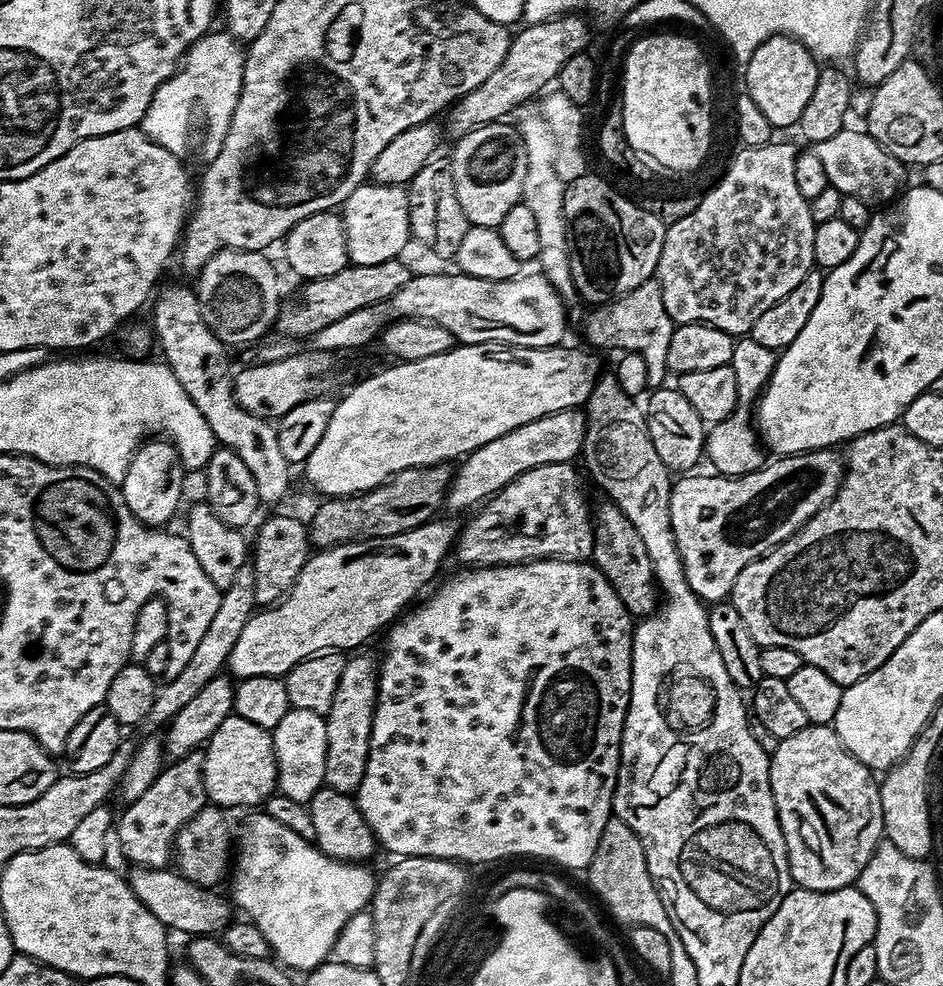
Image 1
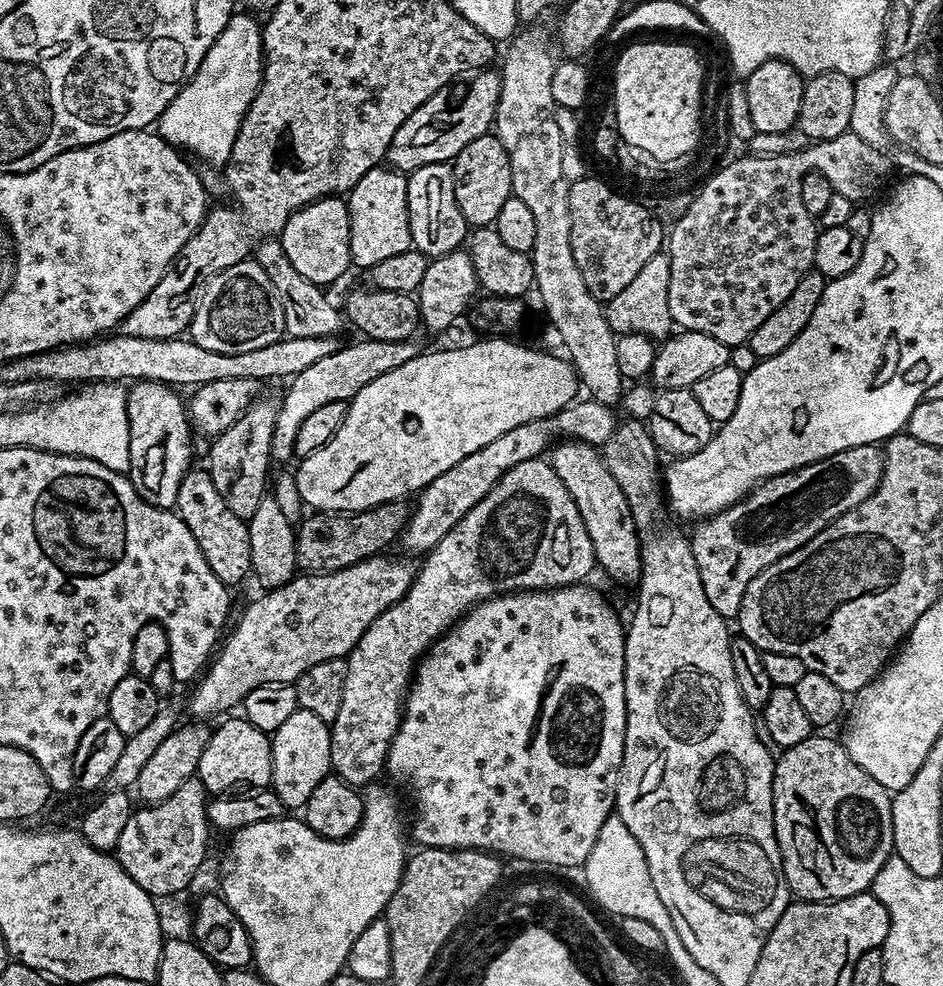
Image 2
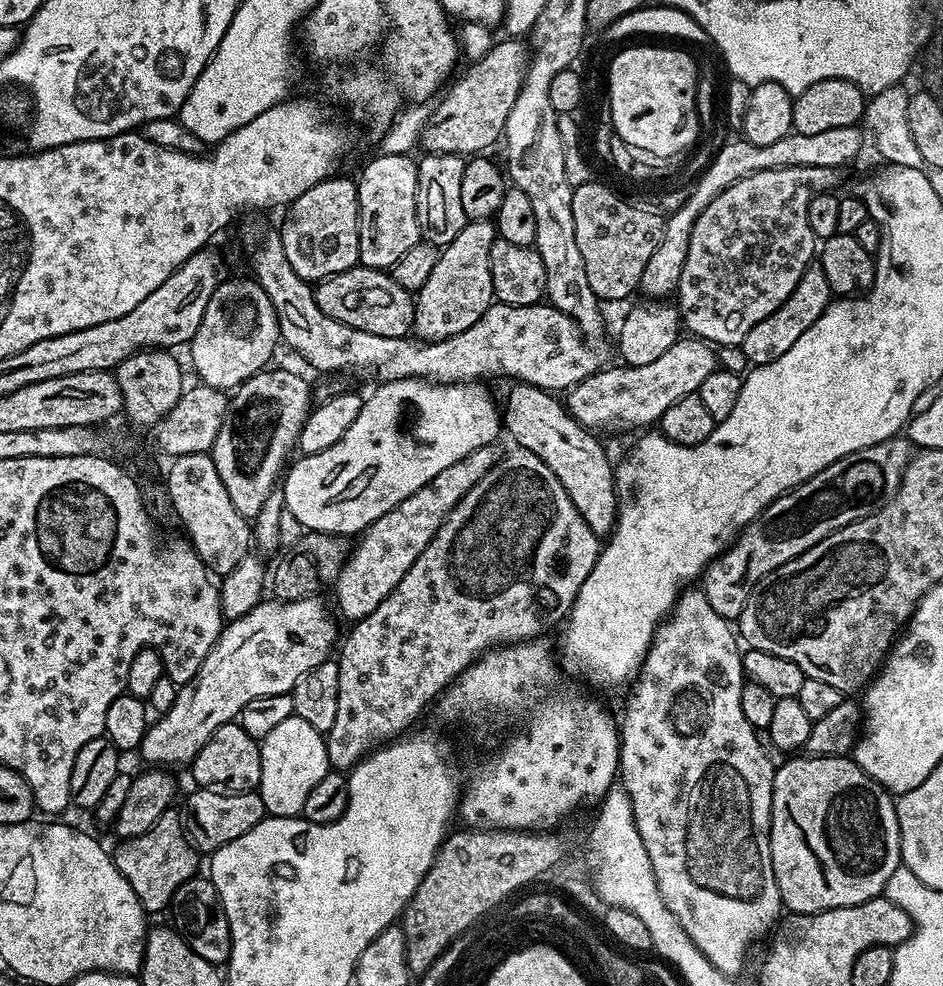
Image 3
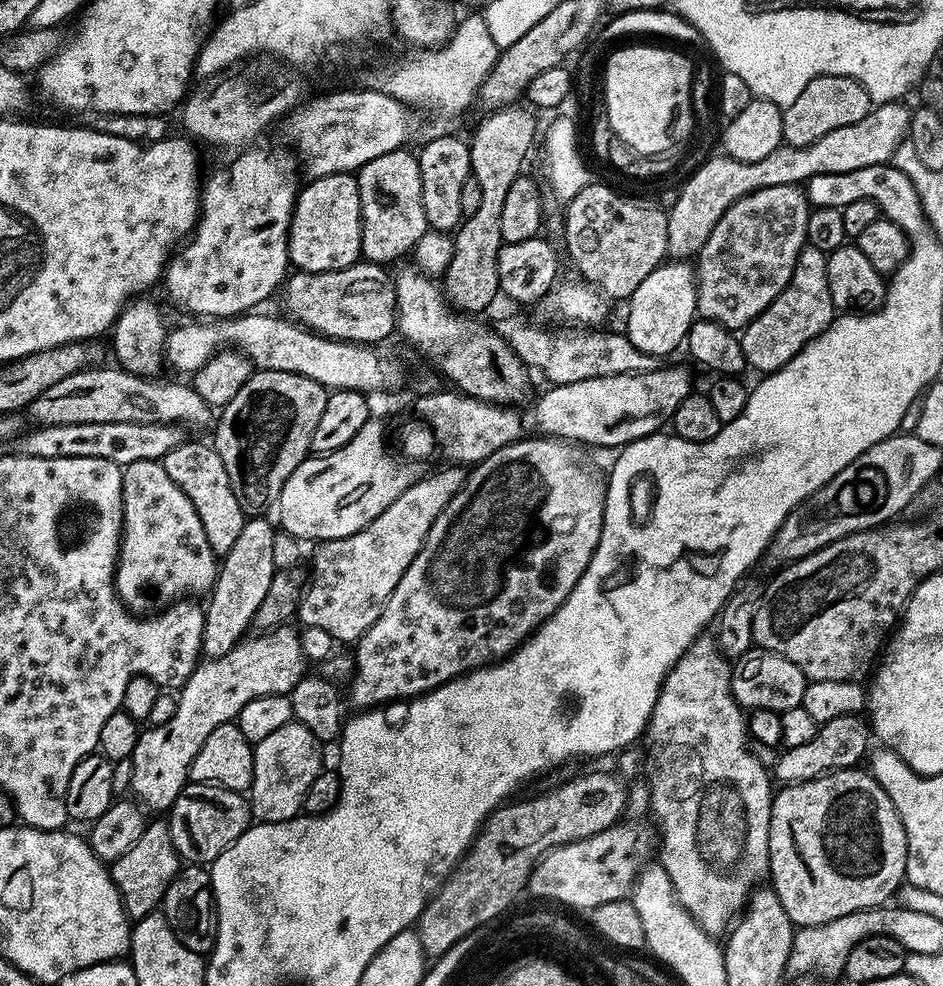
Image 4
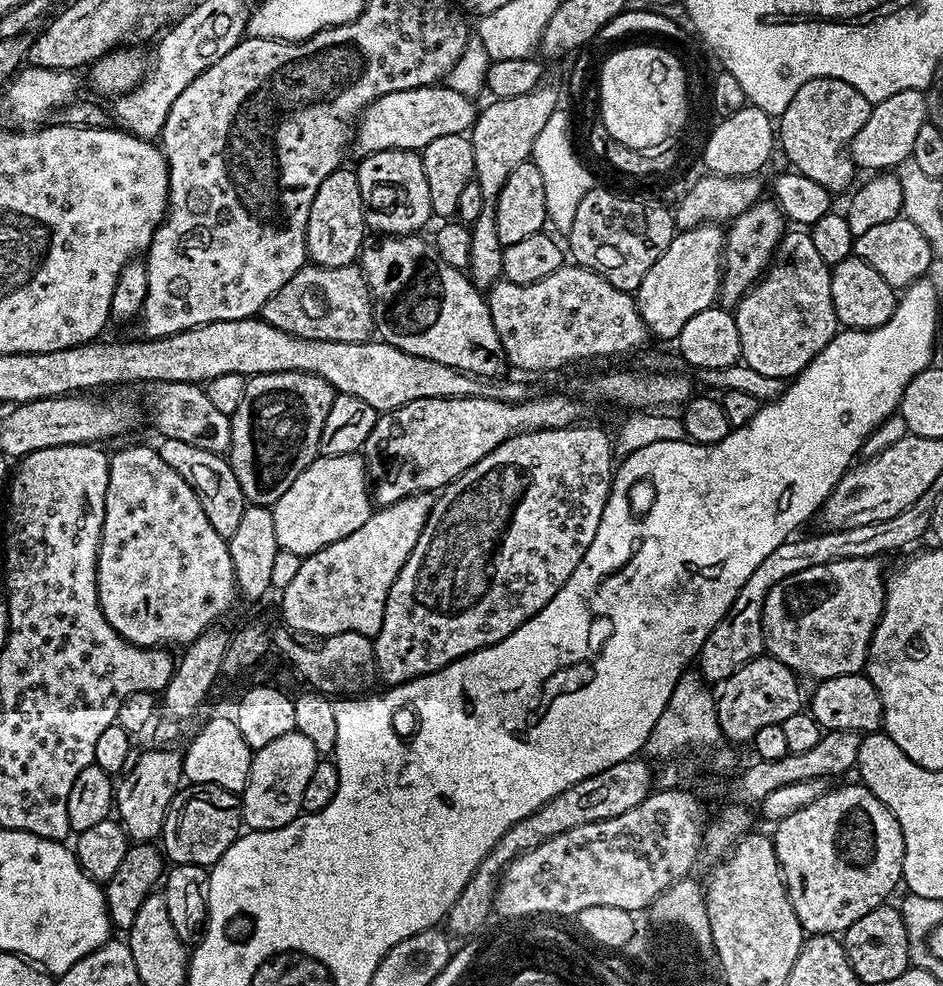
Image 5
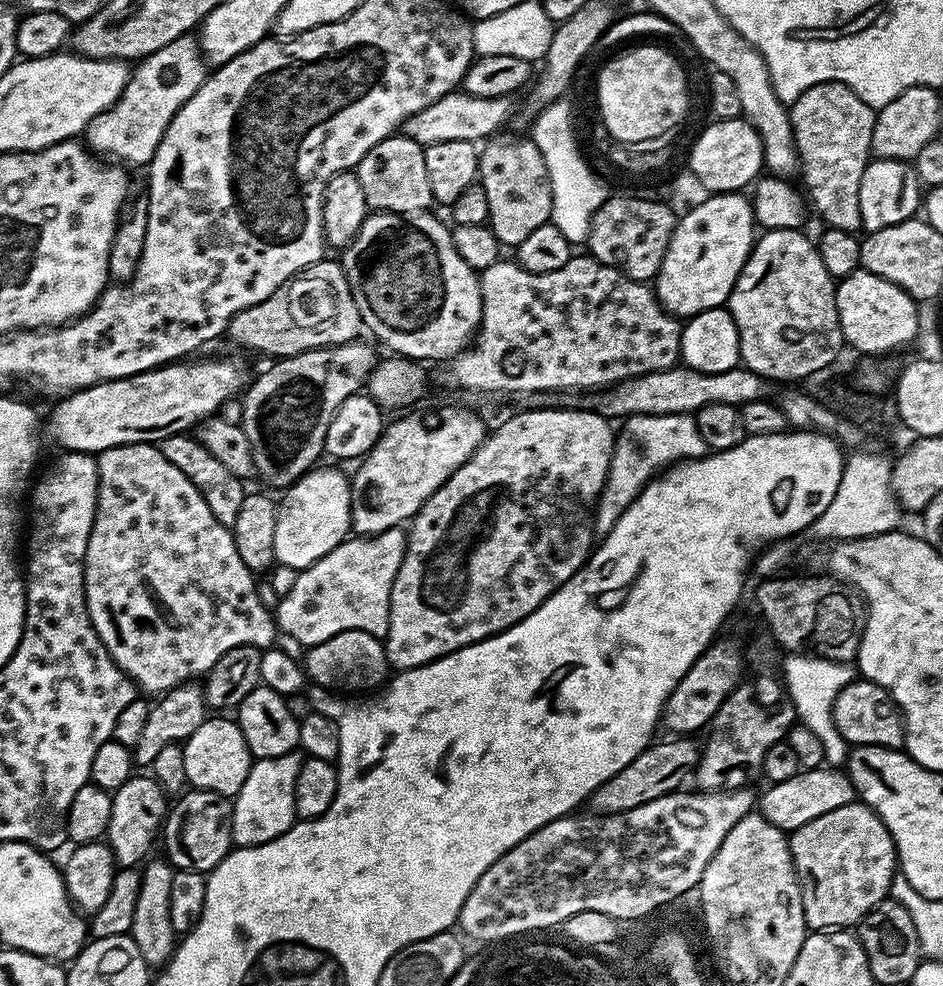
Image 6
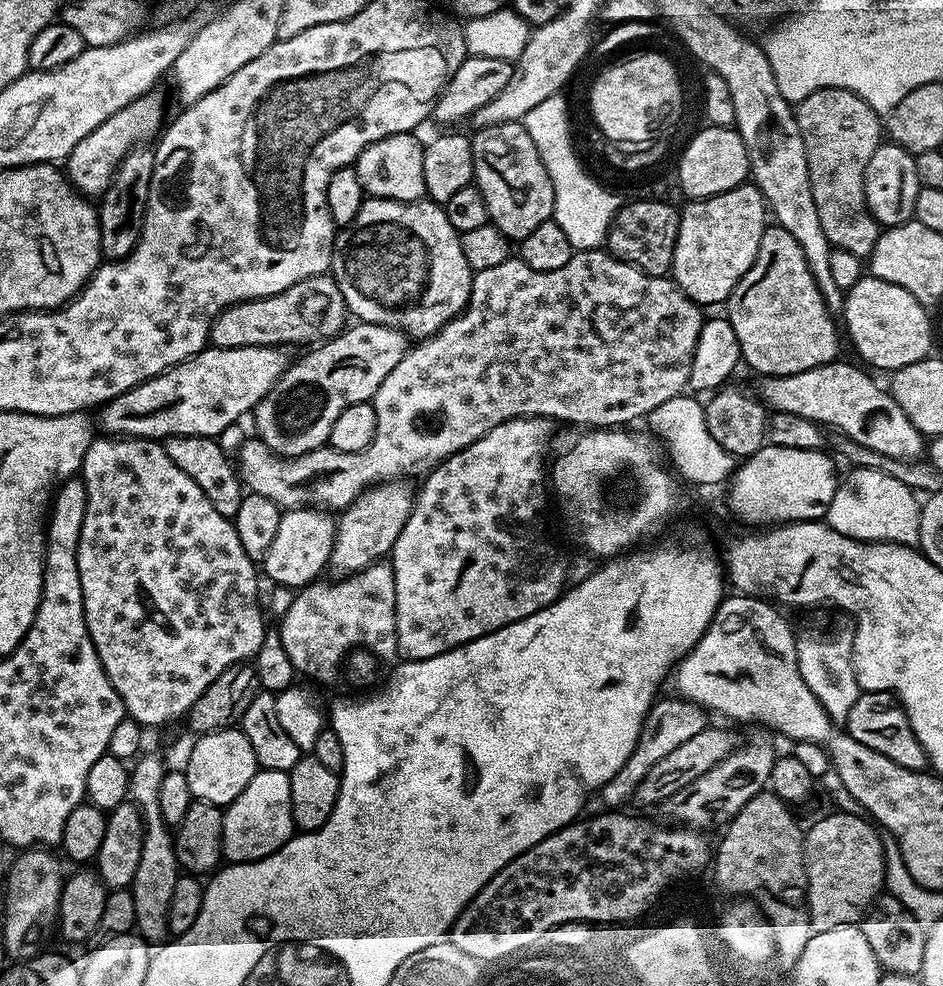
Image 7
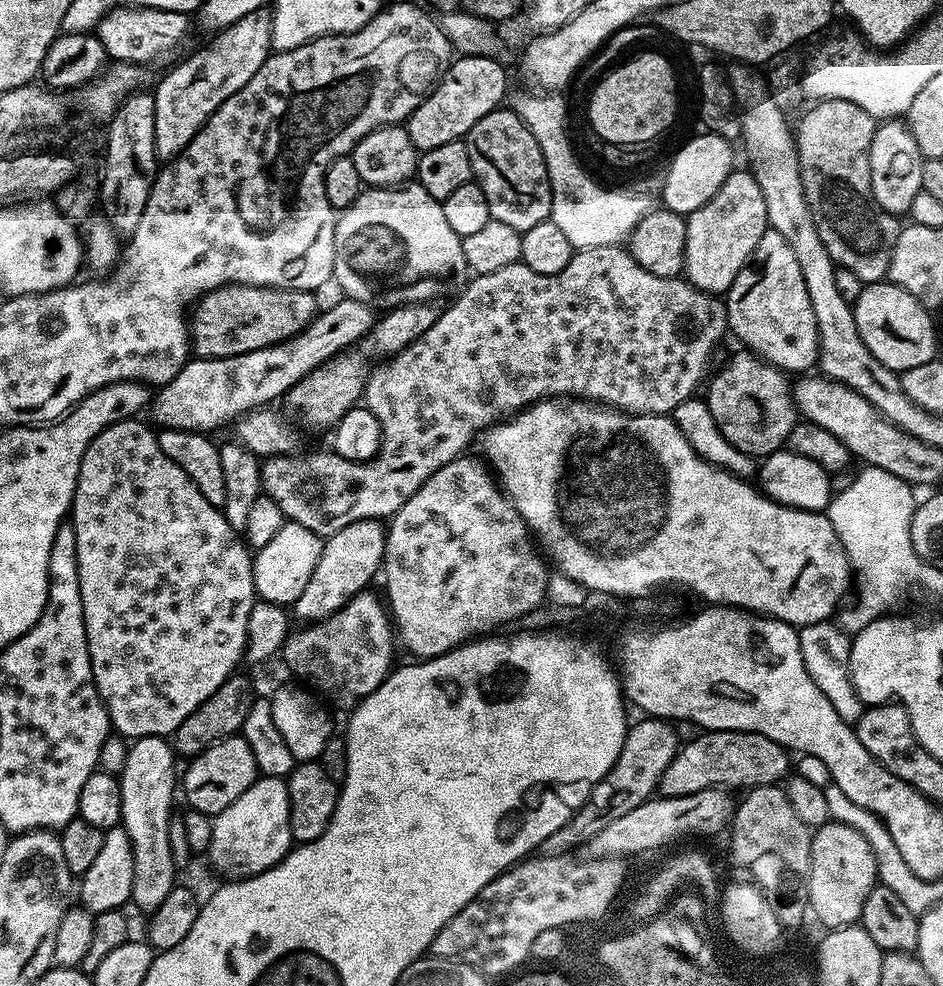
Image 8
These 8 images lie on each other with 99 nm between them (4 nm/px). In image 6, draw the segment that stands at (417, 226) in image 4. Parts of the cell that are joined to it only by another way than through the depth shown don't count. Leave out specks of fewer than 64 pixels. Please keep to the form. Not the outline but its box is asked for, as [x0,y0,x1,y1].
[356,134,433,215]

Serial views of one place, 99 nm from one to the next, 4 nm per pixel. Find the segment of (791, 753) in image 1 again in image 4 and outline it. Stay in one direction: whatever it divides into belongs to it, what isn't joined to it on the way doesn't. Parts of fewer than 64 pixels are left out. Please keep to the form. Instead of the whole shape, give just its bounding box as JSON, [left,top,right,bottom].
[768,767,908,928]

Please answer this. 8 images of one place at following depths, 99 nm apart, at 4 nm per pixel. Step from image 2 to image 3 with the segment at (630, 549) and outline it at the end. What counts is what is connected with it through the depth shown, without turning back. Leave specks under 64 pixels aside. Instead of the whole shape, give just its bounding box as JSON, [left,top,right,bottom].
[502,382,616,538]

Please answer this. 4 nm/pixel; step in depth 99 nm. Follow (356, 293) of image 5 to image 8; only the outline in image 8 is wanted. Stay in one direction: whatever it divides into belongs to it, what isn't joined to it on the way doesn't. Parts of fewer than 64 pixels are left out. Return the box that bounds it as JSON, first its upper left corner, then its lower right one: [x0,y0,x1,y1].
[190,284,318,360]

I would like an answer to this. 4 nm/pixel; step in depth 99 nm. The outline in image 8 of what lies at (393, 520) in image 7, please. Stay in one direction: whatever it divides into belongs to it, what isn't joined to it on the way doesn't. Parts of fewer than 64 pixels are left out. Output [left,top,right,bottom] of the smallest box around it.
[290,520,386,622]

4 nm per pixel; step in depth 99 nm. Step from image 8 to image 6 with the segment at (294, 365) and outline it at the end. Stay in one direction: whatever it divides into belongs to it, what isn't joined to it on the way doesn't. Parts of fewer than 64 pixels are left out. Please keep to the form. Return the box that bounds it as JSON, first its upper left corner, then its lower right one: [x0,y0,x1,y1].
[46,360,246,454]

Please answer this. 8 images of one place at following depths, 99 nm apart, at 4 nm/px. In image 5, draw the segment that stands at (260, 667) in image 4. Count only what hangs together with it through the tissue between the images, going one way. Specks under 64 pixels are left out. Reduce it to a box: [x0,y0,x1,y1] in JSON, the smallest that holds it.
[114,746,184,842]

